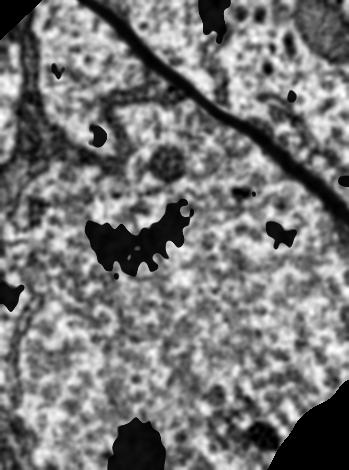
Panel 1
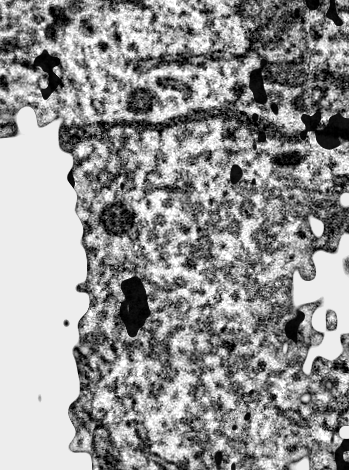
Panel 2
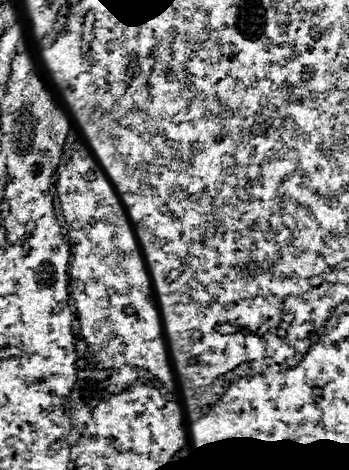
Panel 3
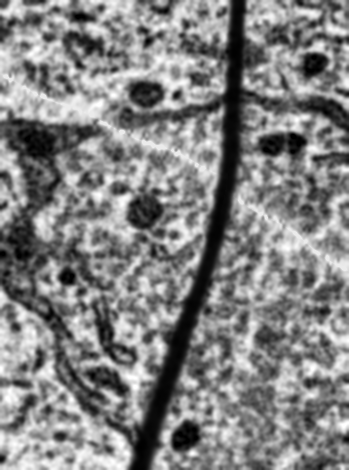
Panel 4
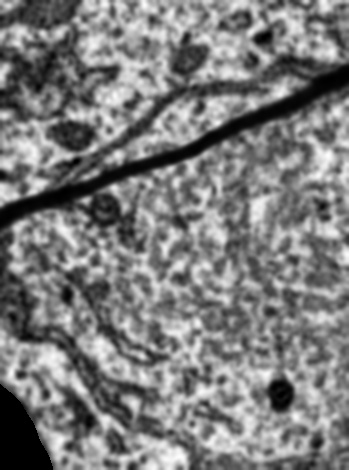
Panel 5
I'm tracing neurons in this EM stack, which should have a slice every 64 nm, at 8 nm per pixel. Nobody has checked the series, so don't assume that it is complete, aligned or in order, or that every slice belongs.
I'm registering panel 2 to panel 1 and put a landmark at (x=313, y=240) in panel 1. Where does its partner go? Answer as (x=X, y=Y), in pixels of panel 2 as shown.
(x=273, y=165)

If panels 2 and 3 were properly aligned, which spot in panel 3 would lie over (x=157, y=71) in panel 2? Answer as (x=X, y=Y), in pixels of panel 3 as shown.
(x=13, y=251)

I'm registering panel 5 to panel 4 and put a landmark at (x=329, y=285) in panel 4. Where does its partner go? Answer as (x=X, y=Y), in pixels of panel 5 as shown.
(x=342, y=203)

